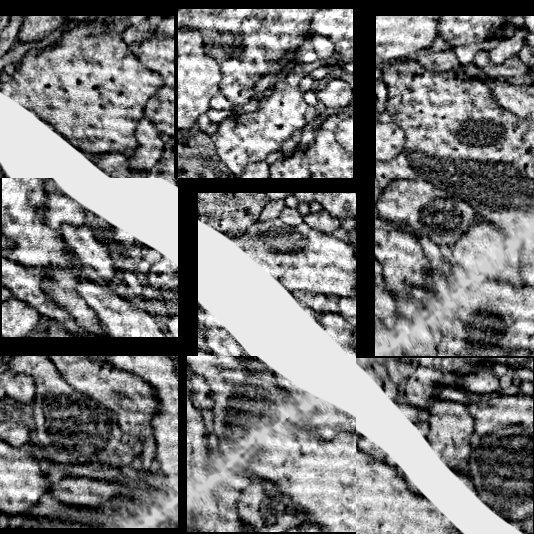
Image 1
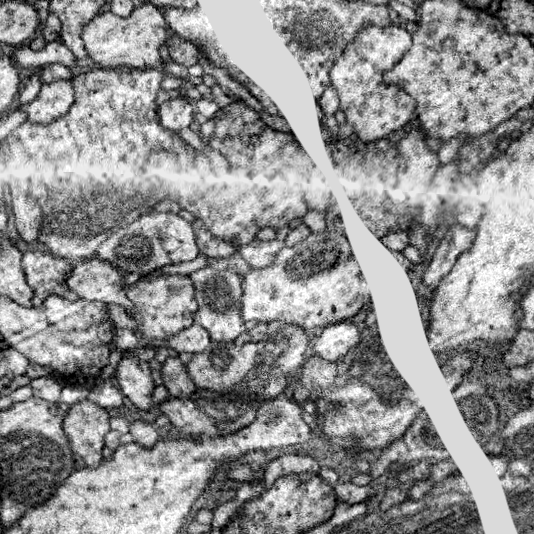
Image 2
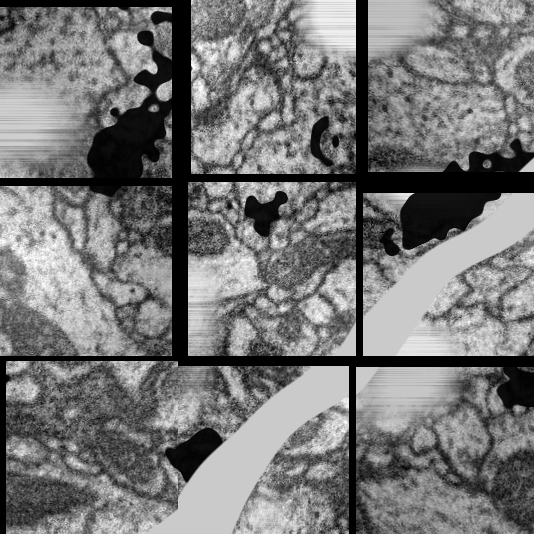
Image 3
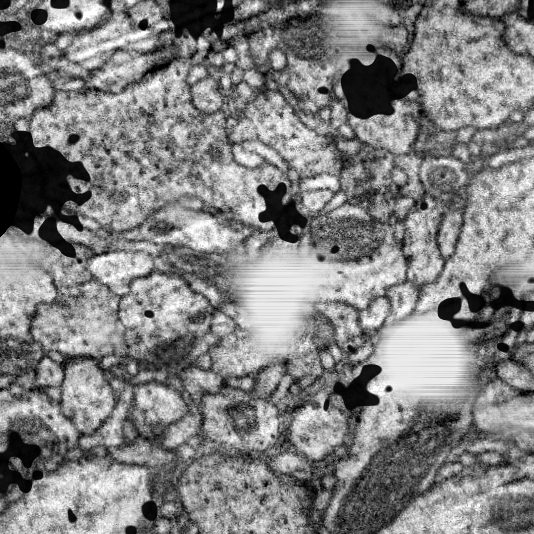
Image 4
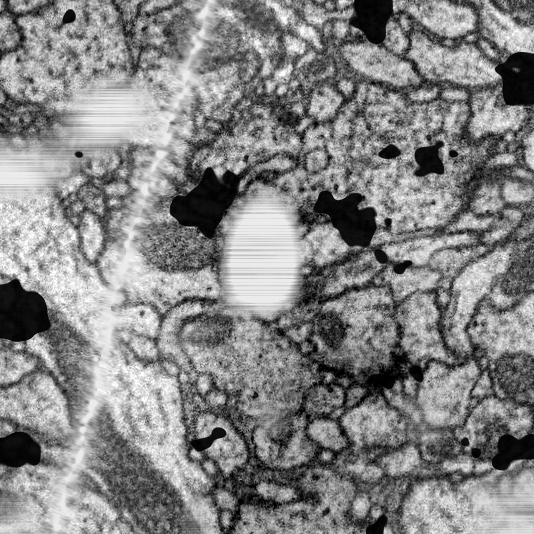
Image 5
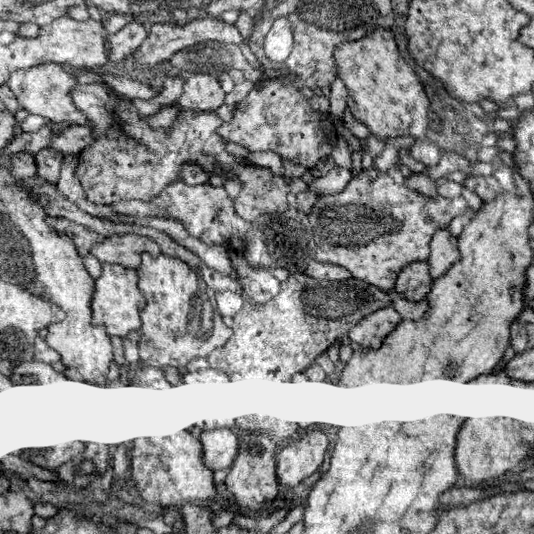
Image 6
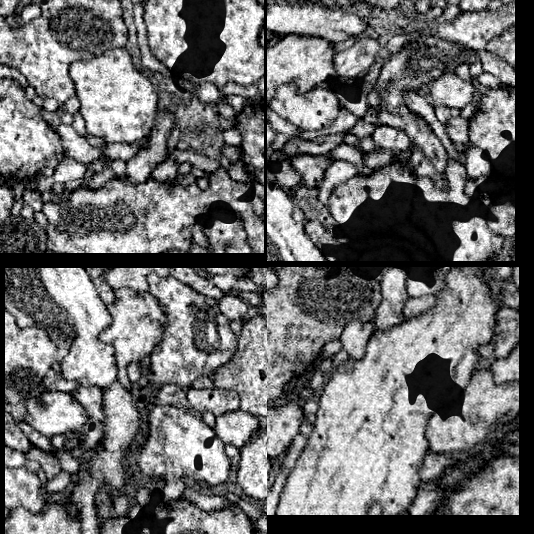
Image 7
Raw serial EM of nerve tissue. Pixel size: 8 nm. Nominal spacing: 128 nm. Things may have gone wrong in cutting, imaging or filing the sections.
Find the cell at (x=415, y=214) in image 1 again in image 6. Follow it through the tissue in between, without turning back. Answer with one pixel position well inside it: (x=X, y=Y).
(x=208, y=213)

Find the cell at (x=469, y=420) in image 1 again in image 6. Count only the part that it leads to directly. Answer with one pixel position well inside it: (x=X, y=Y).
(x=6, y=225)

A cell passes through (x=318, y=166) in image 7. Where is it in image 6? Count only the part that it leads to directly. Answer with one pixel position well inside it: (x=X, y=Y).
(x=48, y=162)

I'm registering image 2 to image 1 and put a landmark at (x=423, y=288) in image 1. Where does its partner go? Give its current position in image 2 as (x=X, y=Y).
(x=147, y=321)

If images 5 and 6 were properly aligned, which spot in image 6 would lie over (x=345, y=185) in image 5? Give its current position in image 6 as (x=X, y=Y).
(x=183, y=158)

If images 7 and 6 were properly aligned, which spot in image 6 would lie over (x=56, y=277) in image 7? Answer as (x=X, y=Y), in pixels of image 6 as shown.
(x=48, y=254)

